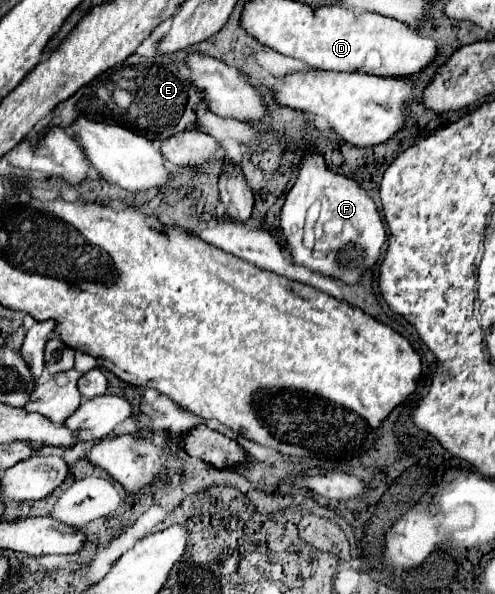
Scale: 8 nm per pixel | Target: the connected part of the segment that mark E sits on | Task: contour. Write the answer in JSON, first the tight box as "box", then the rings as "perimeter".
{"box":[51,54,203,142],"perimeter":[[[133,54],[123,60],[123,64],[115,64],[77,90],[69,100],[61,102],[57,106],[59,116],[53,118],[51,124],[59,124],[69,130],[77,116],[87,116],[91,120],[127,126],[151,142],[161,142],[175,132],[195,130],[195,106],[199,104],[203,104],[203,100],[185,70],[175,64],[161,64],[155,58],[141,58]]]}

